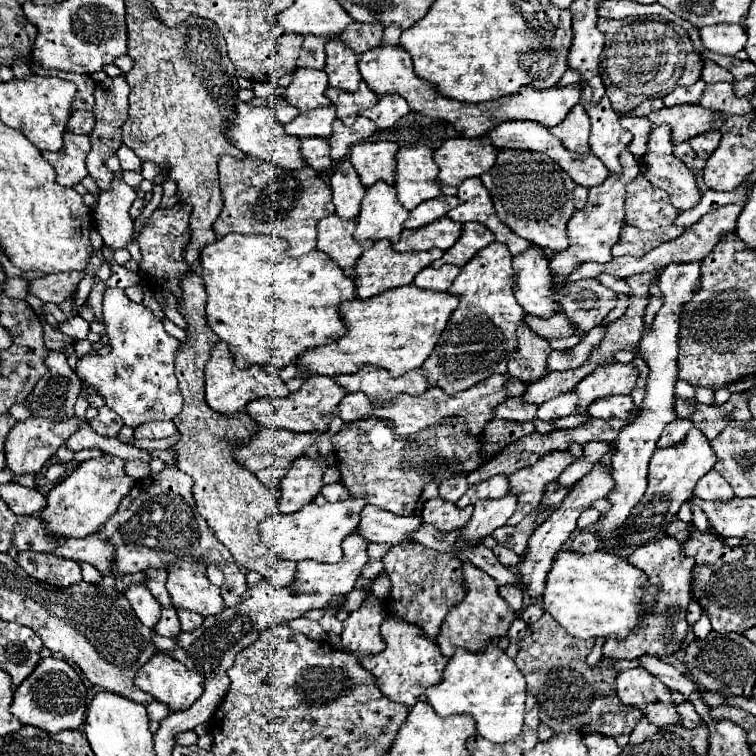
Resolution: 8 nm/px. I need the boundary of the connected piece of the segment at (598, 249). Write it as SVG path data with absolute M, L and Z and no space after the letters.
M624 150L620 154L620 164L622 164L622 174L610 174L600 186L592 186L588 192L588 202L582 210L576 210L574 216L568 222L568 238L570 246L566 252L554 254L550 260L550 270L552 276L566 278L576 264L582 262L608 262L612 258L610 250L618 242L620 228L624 224L624 200L626 200L626 184L632 182L640 174L640 164L632 156L630 150Z

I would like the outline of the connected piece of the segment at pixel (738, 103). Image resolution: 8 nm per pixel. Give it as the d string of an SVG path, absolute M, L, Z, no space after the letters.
M716 82L706 86L700 104L704 108L722 112L726 116L732 114L748 114L754 110L752 102L748 96L736 96L734 92L734 82Z

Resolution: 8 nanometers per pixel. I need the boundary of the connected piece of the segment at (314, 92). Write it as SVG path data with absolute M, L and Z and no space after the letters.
M298 68L292 74L292 82L284 92L284 100L296 106L300 112L328 106L330 100L324 94L326 88L328 88L328 74L324 70Z

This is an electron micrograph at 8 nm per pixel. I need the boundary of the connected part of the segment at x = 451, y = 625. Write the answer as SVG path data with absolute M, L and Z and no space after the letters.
M470 562L462 564L462 574L464 574L464 598L456 606L452 606L452 610L446 614L440 626L440 632L436 636L436 644L446 658L454 654L456 646L462 646L468 650L472 648L474 652L480 652L486 640L504 636L508 632L510 622L516 618L516 614L512 614L506 602L500 598L494 578L490 578L486 572L482 572Z

